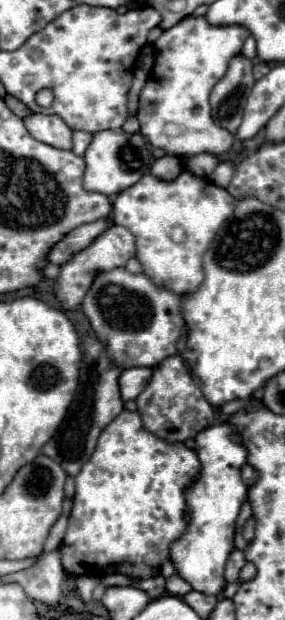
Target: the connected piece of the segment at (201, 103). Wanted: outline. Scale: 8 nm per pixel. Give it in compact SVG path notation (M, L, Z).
M185 17L181 23L163 31L155 41L155 63L149 81L141 91L137 119L141 133L153 147L165 149L173 157L193 157L199 153L225 153L231 149L233 135L217 127L211 119L209 91L229 67L233 55L241 53L243 41L249 37L247 27L221 25L215 27L203 17Z

